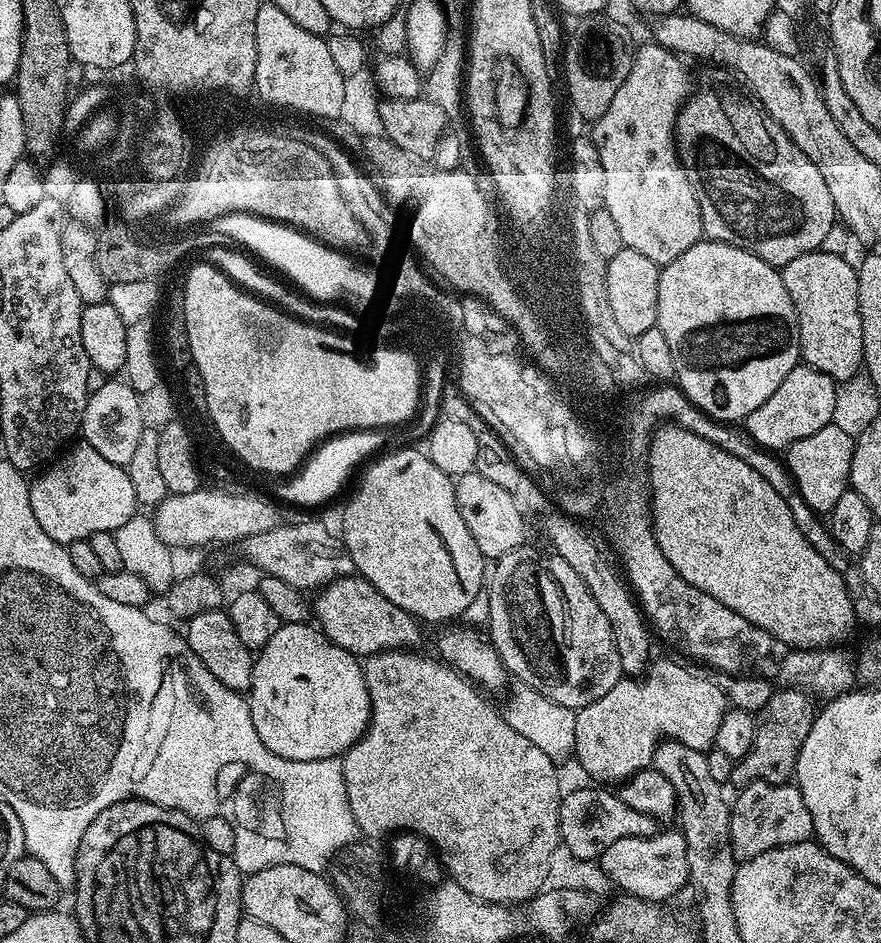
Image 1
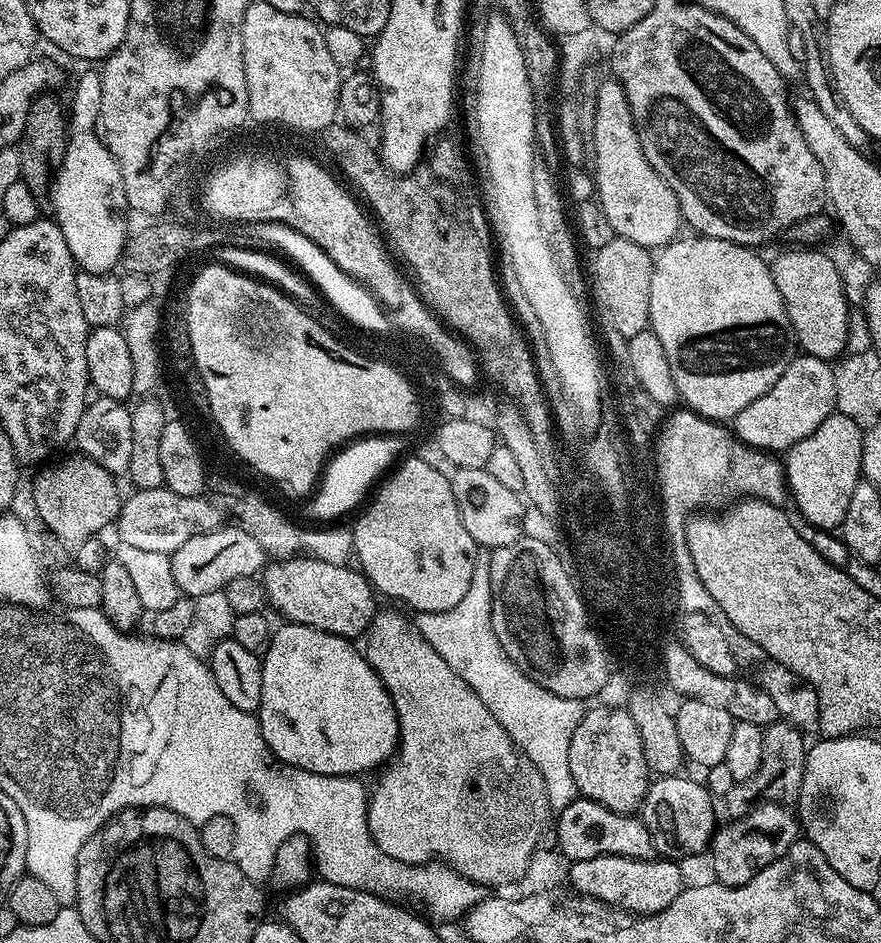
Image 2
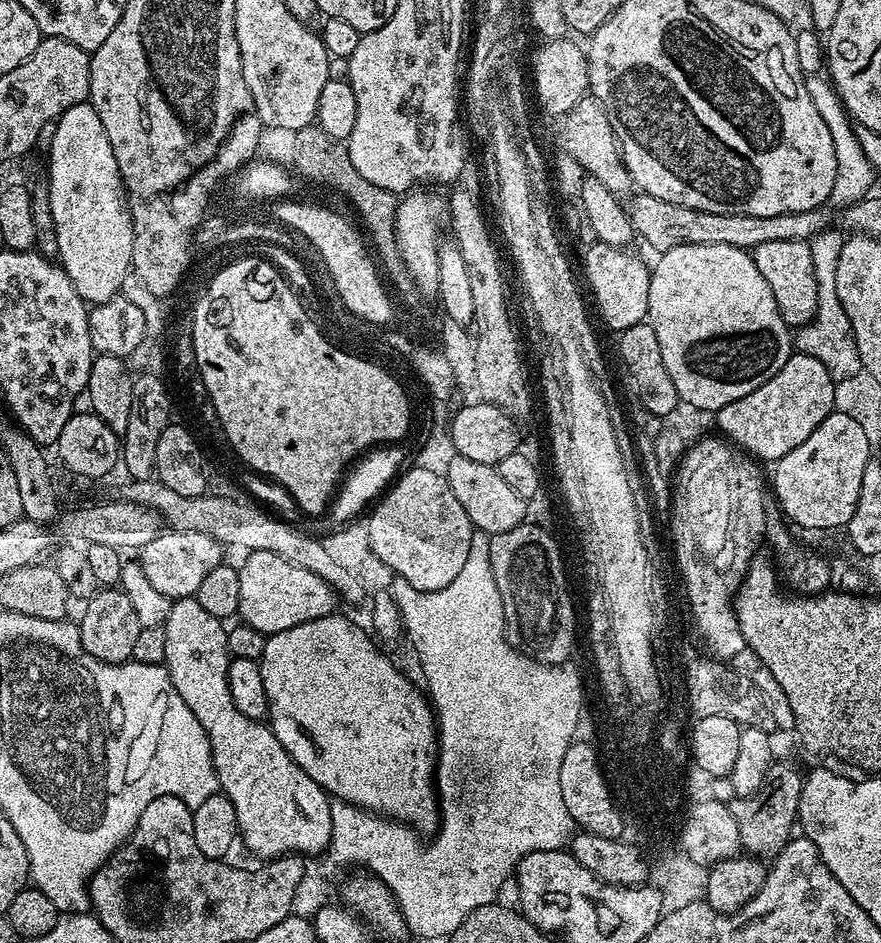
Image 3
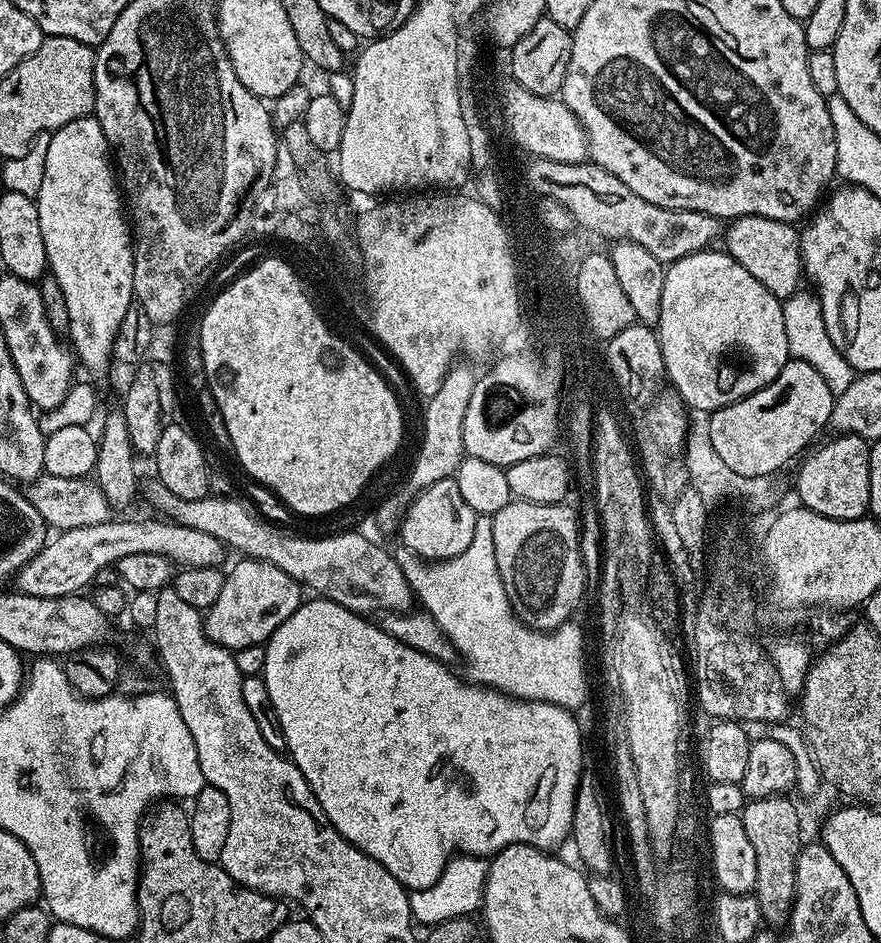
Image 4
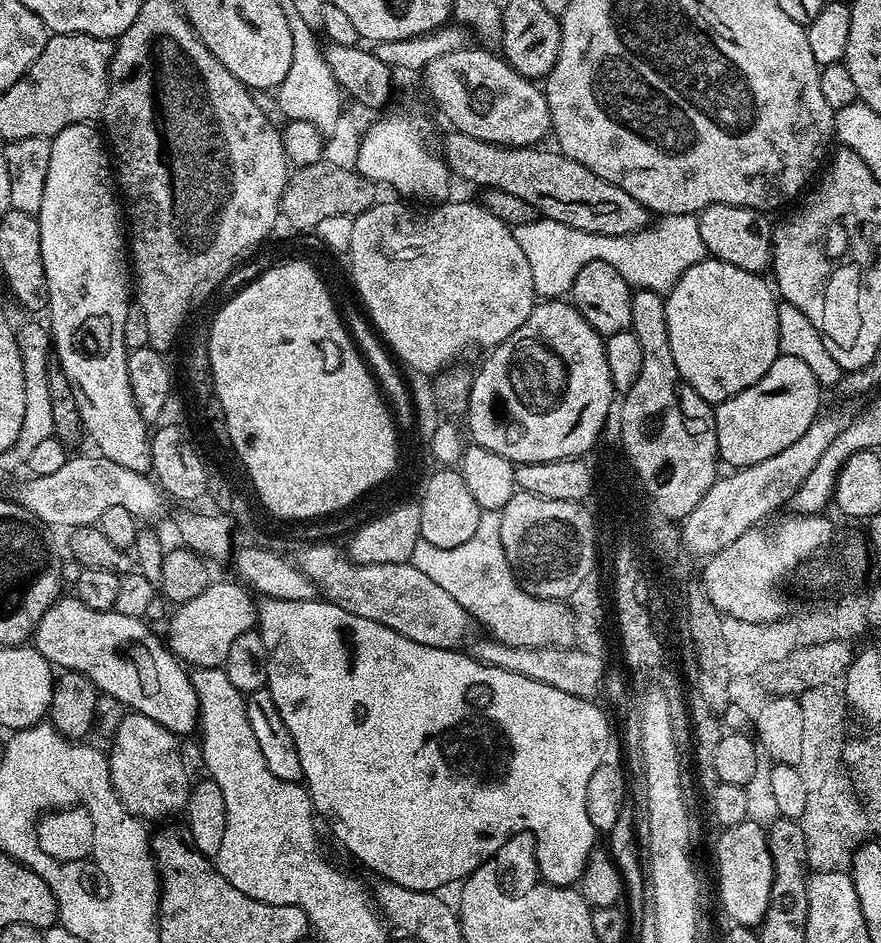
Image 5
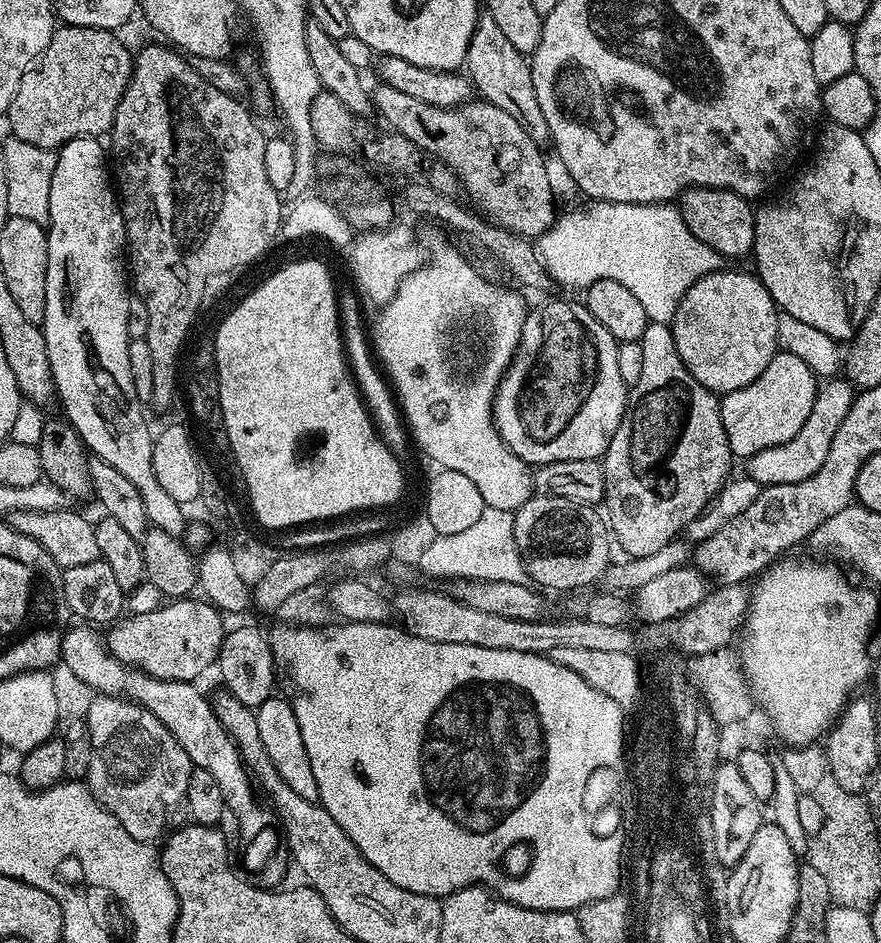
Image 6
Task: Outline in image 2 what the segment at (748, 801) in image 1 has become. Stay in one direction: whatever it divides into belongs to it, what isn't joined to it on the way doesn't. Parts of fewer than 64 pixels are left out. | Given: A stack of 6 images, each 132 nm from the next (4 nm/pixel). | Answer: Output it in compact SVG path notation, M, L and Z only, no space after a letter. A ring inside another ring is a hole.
M757 804L746 815L729 819L724 825L717 827L712 837L710 857L716 883L728 888L750 882L750 878L770 866L770 862L782 858L802 832L797 813L783 804Z

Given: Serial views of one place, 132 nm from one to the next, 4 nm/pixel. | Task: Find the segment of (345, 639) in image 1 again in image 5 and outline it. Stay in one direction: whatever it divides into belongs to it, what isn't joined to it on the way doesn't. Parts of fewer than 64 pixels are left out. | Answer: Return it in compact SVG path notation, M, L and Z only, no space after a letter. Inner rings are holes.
M228 580L221 584L209 583L208 588L198 594L198 598L190 598L190 602L179 605L171 613L166 624L166 643L177 660L193 669L221 667L226 662L226 654L230 654L230 646L234 646L242 634L257 627L257 601L243 583L235 583L231 584Z

